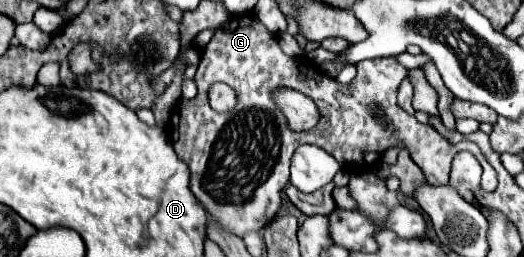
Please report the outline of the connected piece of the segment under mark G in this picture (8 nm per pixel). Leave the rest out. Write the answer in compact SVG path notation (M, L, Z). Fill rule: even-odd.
M255 16L231 18L201 50L201 64L195 78L199 94L193 100L179 102L173 114L177 122L167 124L177 156L191 170L191 192L213 220L229 232L237 236L257 232L281 206L281 190L289 182L289 160L299 144L319 146L335 156L345 168L351 166L351 170L365 170L373 166L387 148L403 144L433 186L449 182L453 156L461 151L473 151L477 152L477 158L483 158L481 186L485 192L493 192L497 188L497 174L475 143L464 140L453 145L431 126L417 122L415 116L399 108L397 92L399 84L407 78L407 70L423 68L427 60L427 54L413 56L409 52L399 54L397 60L363 60L356 65L355 80L349 86L343 86L323 74L315 64L283 54L277 38L271 36ZM215 82L225 82L235 90L237 104L231 112L217 112L207 104L207 90ZM279 88L299 90L317 104L321 118L315 128L293 132L287 126L285 116L271 98ZM373 106L381 106L387 112L389 124L371 116ZM273 119L277 128L273 128Z

